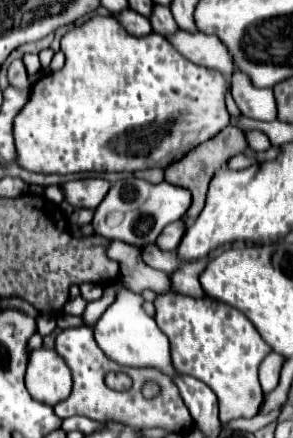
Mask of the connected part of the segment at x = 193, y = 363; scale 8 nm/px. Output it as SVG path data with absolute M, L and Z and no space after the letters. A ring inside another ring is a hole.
M161 294L155 300L155 320L163 328L163 332L169 336L171 342L171 356L173 366L189 376L195 376L203 380L219 398L219 418L221 422L229 422L233 418L253 418L259 412L259 406L263 402L263 392L259 386L259 366L265 360L265 356L271 352L271 346L259 336L255 326L243 316L239 310L223 304L213 302L209 296L205 298L191 298L183 294Z

